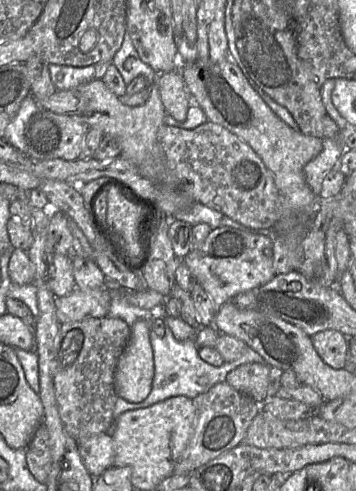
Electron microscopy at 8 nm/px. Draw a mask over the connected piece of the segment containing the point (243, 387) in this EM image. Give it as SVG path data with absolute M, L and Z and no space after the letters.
M259 363L242 364L227 374L225 382L261 404L266 401L269 367Z

